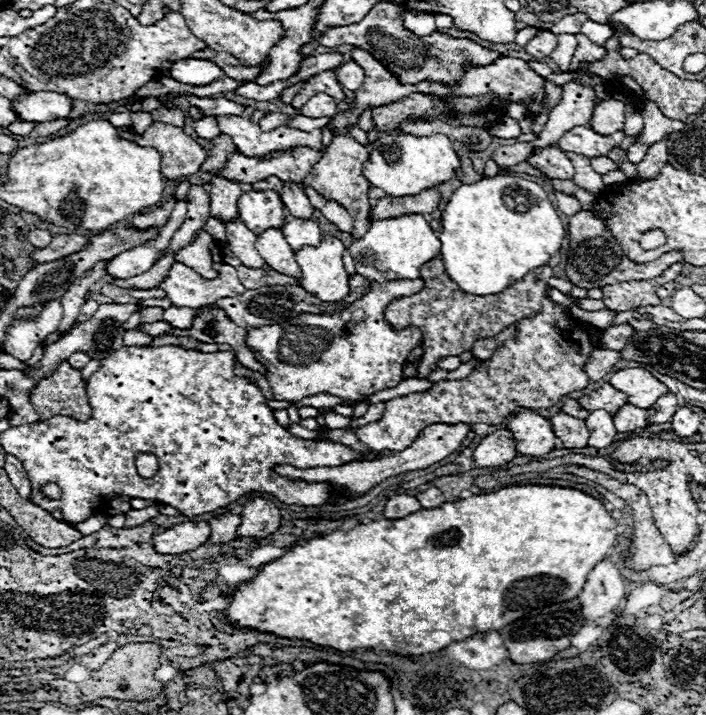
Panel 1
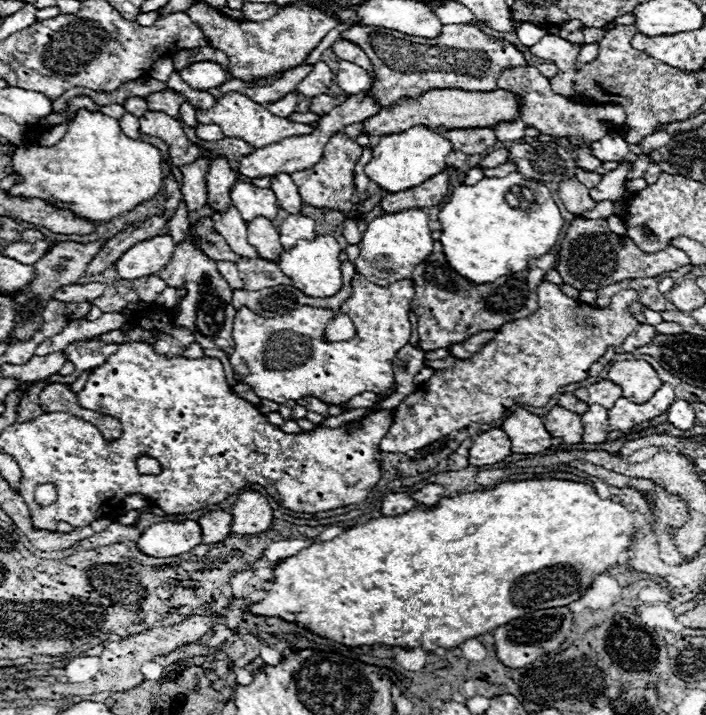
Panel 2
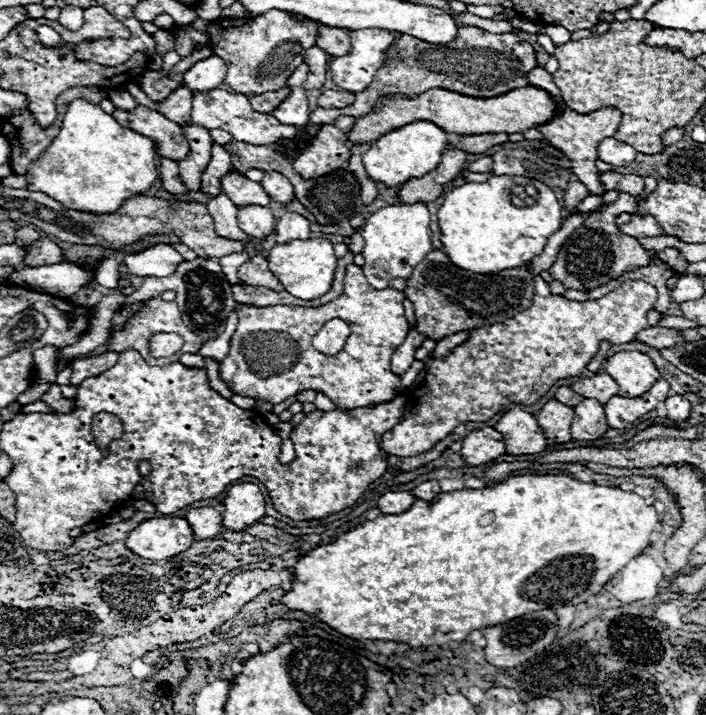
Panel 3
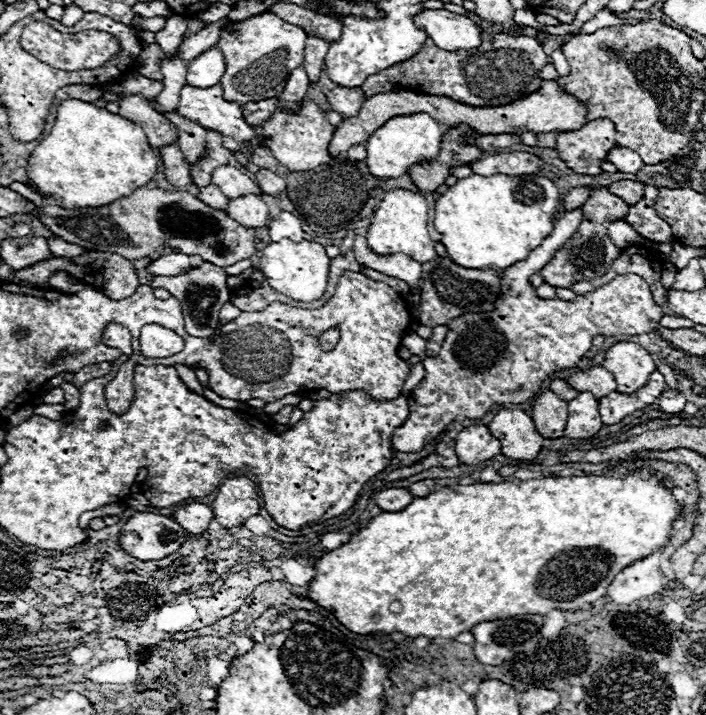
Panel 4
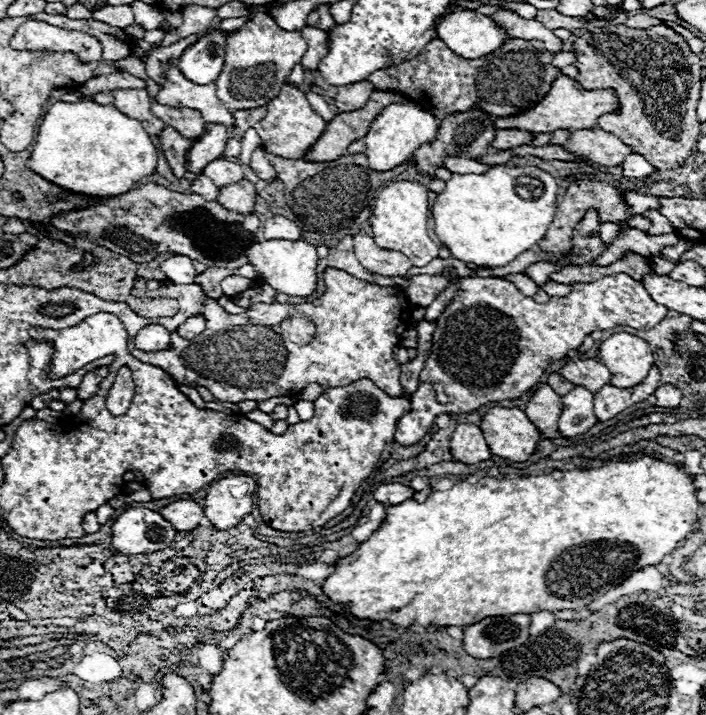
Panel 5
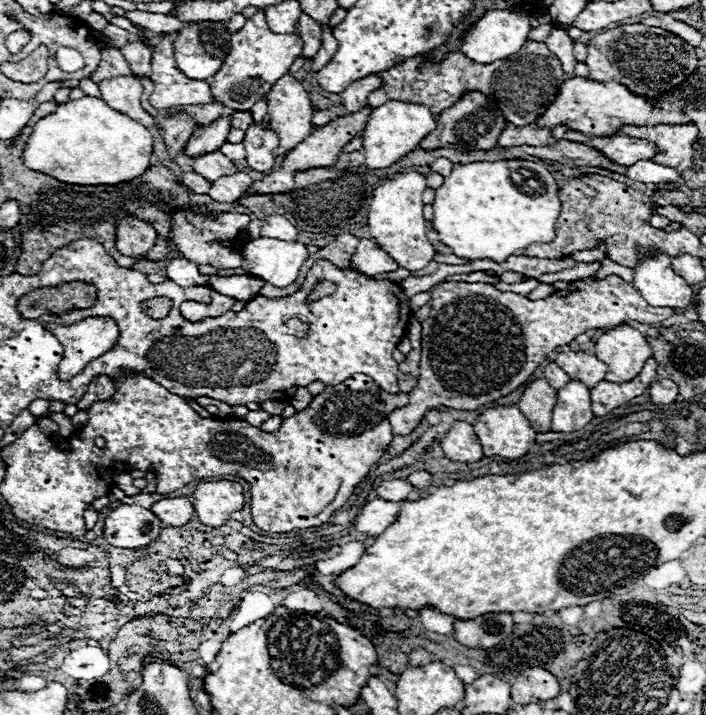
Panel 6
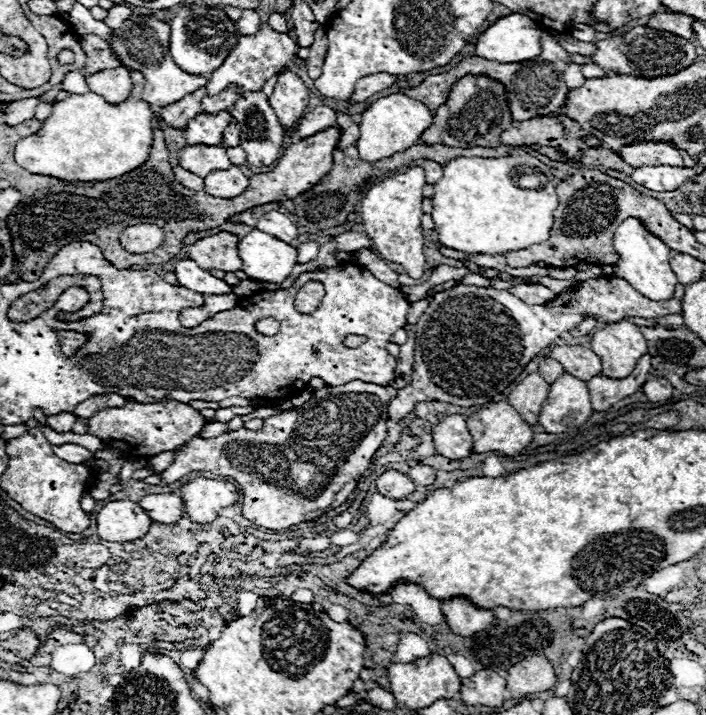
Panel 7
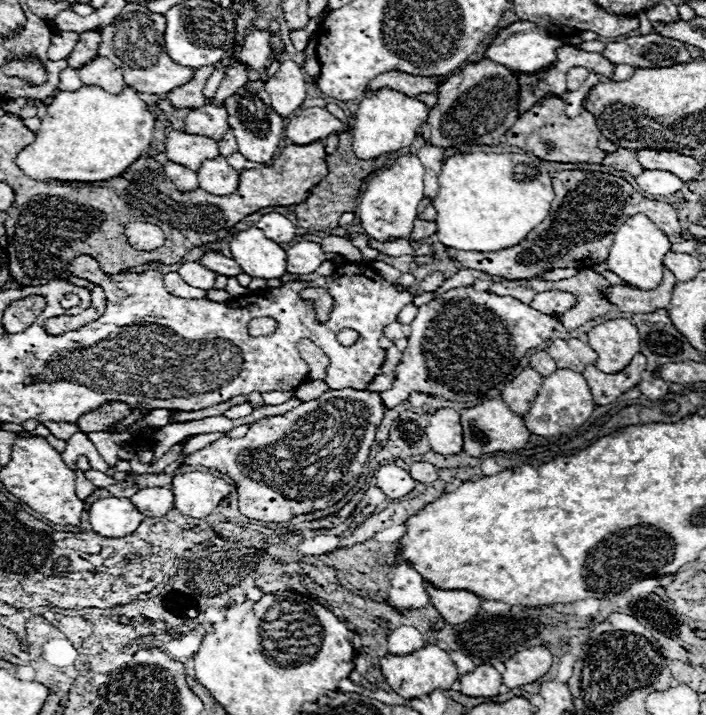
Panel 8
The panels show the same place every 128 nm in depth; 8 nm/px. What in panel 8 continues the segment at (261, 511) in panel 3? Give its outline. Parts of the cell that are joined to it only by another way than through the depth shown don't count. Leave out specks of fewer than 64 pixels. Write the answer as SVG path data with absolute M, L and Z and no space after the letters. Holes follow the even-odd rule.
M184 472L172 478L172 492L176 510L190 518L204 518L230 494L230 484L210 472Z

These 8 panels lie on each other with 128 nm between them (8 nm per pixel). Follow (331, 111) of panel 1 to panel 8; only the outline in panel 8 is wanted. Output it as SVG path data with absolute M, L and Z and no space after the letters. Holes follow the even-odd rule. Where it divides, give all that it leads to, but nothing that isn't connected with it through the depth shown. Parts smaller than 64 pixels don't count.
M386 72L386 74L380 74L376 80L372 80L372 84L368 86L370 92L376 88L396 88L406 96L418 96L424 92L428 94L434 92L438 88L438 82L424 76L410 76L404 72Z

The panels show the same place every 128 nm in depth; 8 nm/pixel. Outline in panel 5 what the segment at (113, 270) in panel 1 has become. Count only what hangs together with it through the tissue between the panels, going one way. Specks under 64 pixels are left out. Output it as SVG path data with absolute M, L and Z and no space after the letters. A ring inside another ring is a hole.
M174 254L168 260L164 260L160 264L160 270L174 284L194 284L194 278L196 278L192 260L188 256L180 256L180 254Z

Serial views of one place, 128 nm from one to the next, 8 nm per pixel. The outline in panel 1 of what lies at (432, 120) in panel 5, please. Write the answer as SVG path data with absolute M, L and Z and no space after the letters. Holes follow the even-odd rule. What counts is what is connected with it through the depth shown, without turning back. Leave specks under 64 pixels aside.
M384 134L370 146L370 158L364 164L364 176L372 186L382 188L388 196L414 196L424 188L434 188L450 180L460 166L452 142L442 136L412 136L412 134Z

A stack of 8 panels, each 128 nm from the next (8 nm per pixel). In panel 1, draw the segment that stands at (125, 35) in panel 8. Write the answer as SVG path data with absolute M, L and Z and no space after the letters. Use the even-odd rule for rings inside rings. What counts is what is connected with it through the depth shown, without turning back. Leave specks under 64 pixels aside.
M244 106L242 116L216 116L222 134L228 134L234 144L246 156L264 156L264 152L292 148L296 144L306 144L310 148L320 148L322 130L304 132L290 126L278 126L270 132L264 132L258 122L252 122L254 108Z

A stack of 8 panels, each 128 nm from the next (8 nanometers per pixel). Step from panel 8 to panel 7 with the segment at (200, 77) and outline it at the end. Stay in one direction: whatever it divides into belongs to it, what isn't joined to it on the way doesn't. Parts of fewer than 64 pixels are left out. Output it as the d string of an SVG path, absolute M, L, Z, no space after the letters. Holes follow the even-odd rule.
M198 88L196 92L192 92L190 96L184 96L182 100L168 104L166 108L160 108L160 116L164 118L164 122L168 122L170 126L180 126L186 128L186 124L190 122L190 118L194 114L200 114L200 102L206 96L206 88Z

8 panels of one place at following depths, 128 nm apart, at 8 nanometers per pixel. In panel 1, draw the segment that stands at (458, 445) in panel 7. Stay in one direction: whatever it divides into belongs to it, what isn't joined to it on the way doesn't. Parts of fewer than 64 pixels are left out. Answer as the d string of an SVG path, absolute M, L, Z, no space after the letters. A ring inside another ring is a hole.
M496 430L490 436L482 438L482 442L476 446L472 458L476 466L502 466L516 458L516 448L512 434L508 430Z

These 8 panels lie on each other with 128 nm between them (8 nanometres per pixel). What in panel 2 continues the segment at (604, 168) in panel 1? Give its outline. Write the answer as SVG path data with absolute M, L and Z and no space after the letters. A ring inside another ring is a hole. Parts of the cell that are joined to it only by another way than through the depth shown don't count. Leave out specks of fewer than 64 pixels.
M534 66L504 70L498 80L498 88L512 90L522 98L522 116L520 118L524 120L526 126L540 130L540 134L554 136L554 138L568 138L572 144L580 144L580 148L576 152L576 162L580 168L584 168L588 172L598 170L602 166L602 162L596 156L592 156L590 144L594 140L600 140L606 134L618 130L626 120L626 114L618 104L600 104L600 106L588 108L588 106L580 106L564 96L554 94L550 90L550 80L546 76L542 76Z

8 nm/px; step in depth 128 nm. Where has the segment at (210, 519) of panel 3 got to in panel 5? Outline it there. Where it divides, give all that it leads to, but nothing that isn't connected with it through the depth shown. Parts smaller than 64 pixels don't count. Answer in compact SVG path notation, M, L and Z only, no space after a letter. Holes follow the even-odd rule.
M176 500L164 508L158 510L164 520L168 520L178 532L190 532L194 530L202 518L204 518L204 510L200 504L196 504L194 500Z

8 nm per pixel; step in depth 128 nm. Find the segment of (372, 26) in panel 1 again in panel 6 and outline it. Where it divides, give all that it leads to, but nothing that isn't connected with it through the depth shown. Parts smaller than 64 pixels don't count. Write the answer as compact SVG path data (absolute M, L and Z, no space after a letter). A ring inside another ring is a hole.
M528 40L520 54L510 56L508 60L498 60L492 64L476 64L462 52L450 52L446 60L440 64L428 64L426 56L418 56L382 72L380 78L384 84L368 96L368 106L376 108L388 100L416 100L420 104L428 104L432 114L440 114L444 108L452 106L464 90L480 90L492 96L498 108L504 112L506 120L512 124L532 124L536 122L552 100L558 94L560 84L564 82L564 72L560 60L548 50L544 42ZM424 64L424 68L420 68Z

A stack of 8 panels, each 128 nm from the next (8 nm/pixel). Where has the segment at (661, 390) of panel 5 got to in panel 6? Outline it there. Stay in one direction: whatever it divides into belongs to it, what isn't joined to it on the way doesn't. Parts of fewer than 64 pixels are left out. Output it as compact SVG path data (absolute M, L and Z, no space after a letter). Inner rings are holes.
M668 378L652 382L648 392L650 392L652 404L672 404L678 398L678 386Z

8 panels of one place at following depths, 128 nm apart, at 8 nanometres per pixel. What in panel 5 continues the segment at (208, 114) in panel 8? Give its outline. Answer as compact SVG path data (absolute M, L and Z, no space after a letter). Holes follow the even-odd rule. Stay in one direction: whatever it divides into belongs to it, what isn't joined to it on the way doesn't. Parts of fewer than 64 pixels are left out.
M208 124L204 136L200 136L188 150L186 170L200 174L200 168L204 168L208 160L216 160L216 156L222 156L228 140L230 134L222 124Z

